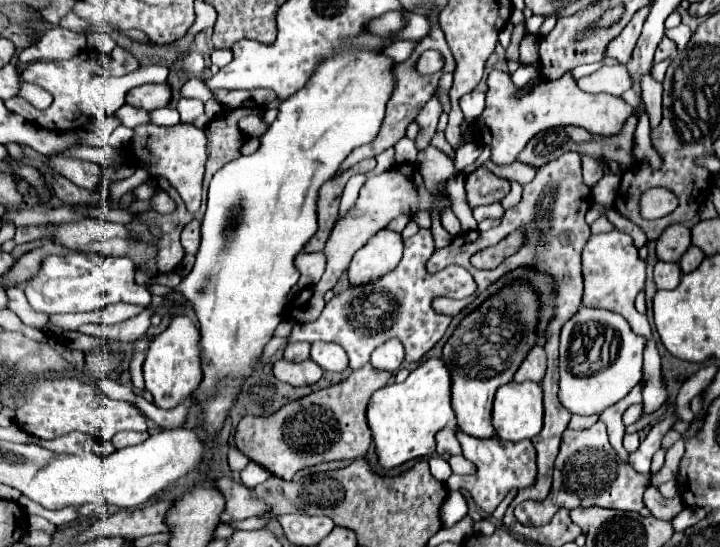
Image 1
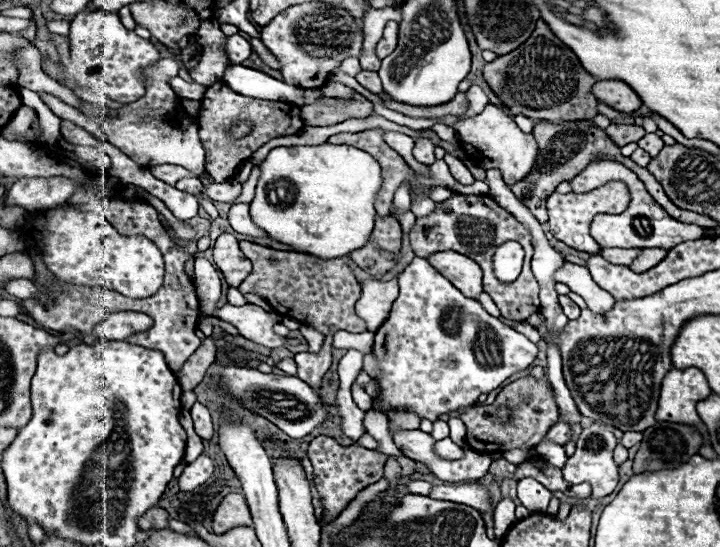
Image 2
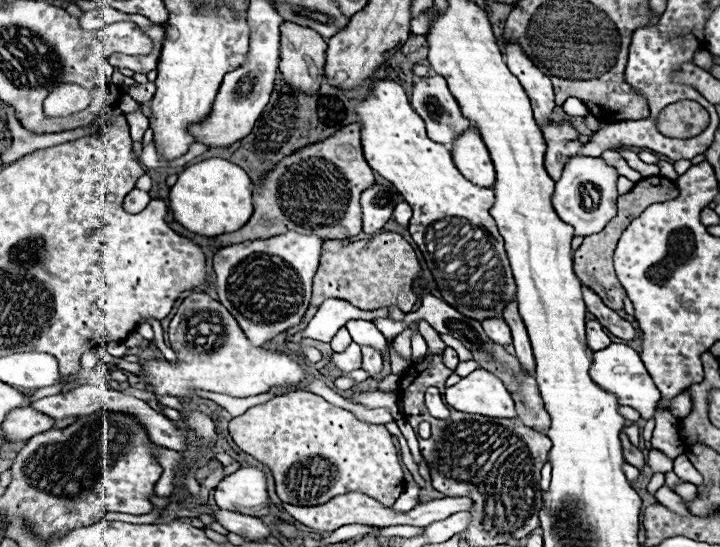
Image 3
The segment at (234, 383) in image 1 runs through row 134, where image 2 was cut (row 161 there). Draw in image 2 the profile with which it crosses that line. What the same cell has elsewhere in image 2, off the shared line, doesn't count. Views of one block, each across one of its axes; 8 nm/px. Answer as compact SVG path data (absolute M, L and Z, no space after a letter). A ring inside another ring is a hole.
M320 144L320 146L280 146L274 148L264 162L260 162L260 178L256 196L250 202L252 222L266 230L266 234L296 252L316 258L336 258L362 248L374 228L374 196L380 190L380 166L366 152L346 144Z

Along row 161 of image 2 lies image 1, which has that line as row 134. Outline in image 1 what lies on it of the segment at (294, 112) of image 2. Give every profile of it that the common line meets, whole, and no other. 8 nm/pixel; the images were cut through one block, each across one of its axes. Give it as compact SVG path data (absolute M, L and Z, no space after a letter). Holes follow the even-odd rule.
M254 106L254 108L236 108L222 112L216 116L208 128L208 166L206 166L206 188L216 170L220 170L224 164L230 162L230 154L240 154L240 140L246 136L238 128L238 120L244 116L264 116L268 108L266 106Z

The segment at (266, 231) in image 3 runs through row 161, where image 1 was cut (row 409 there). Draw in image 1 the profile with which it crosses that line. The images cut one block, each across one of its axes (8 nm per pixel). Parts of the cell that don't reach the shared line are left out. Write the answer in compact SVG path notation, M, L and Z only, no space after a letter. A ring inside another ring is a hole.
M366 364L344 382L290 402L268 418L244 416L236 428L236 446L252 462L284 480L292 480L294 472L320 462L356 460L368 452L372 442L366 424L366 404L372 392L386 386L390 378L392 374L386 370L376 370Z

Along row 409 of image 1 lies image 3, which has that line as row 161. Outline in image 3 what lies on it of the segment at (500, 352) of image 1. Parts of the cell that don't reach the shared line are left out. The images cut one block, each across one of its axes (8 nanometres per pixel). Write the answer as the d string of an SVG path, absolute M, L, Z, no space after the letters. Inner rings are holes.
M476 126L466 128L460 136L454 138L452 160L456 168L474 184L480 184L486 188L494 184L496 178L494 178L494 166L490 160L490 152Z

